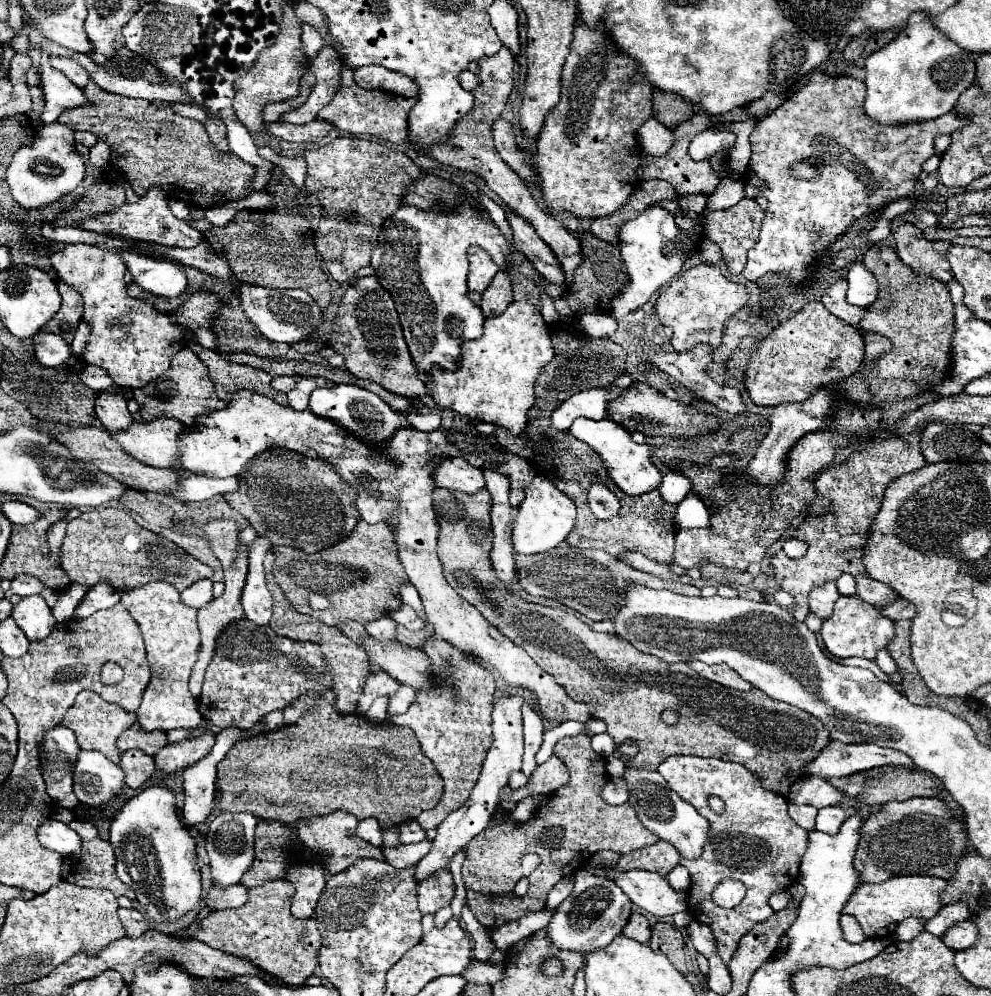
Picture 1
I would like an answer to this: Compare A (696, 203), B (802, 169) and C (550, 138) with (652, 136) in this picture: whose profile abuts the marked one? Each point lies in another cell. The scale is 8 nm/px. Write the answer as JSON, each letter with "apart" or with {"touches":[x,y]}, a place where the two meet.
{"A":"apart","B":"apart","C":{"touches":[637,133]}}

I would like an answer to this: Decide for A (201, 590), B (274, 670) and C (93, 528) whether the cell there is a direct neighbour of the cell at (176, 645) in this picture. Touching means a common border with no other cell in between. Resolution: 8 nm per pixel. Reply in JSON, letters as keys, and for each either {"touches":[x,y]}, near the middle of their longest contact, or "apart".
{"A":{"touches":[185,604]},"B":{"touches":[198,709]},"C":{"touches":[153,581]}}

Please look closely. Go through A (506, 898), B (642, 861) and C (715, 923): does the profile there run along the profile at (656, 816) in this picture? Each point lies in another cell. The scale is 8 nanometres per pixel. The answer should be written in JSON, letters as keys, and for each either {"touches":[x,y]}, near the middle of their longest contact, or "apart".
{"A":{"touches":[641,821]},"B":{"touches":[673,846]},"C":{"touches":[693,808]}}

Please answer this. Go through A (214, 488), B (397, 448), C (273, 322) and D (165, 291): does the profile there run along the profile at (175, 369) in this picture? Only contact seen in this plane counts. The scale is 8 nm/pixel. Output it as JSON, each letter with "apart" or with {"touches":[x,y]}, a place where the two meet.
{"A":"apart","B":{"touches":[206,413]},"C":"apart","D":"apart"}

